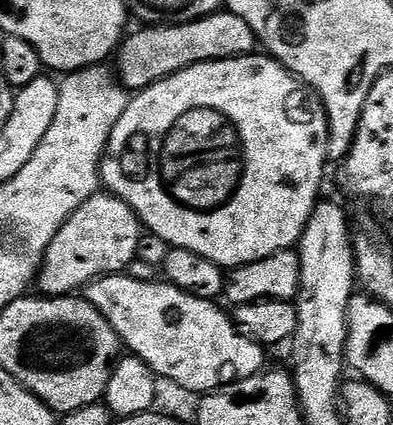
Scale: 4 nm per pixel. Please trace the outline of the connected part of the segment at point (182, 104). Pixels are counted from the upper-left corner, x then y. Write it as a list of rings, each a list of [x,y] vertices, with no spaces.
[[[256,52],[240,58],[202,62],[138,91],[128,101],[125,112],[121,112],[121,120],[117,120],[117,128],[113,128],[109,136],[109,144],[103,153],[103,163],[99,165],[99,176],[106,193],[114,194],[122,202],[129,204],[140,223],[150,233],[161,236],[168,247],[180,246],[213,260],[219,266],[234,268],[298,247],[299,238],[305,232],[305,224],[309,224],[309,216],[321,198],[319,189],[323,186],[323,169],[329,166],[327,145],[330,139],[327,113],[319,95],[310,86],[299,81],[290,70],[286,70],[281,62],[276,62],[266,53]]]

